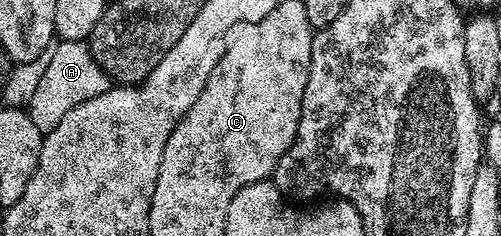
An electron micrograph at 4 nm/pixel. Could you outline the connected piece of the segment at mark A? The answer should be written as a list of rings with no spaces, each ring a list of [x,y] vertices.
[[[61,40],[48,68],[39,79],[37,90],[28,103],[27,112],[39,131],[47,134],[56,127],[61,118],[65,117],[69,109],[75,108],[82,101],[100,96],[101,93],[107,92],[110,86],[110,76],[101,70],[86,42]]]

